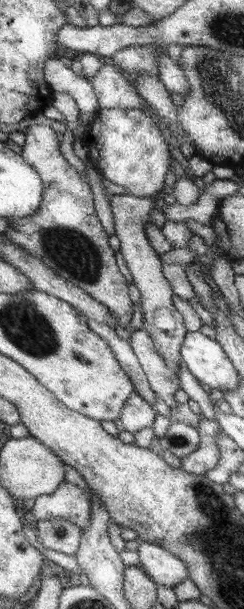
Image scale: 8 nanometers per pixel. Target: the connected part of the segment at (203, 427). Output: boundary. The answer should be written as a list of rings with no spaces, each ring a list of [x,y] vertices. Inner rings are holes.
[[[202,419],[197,428],[201,436],[199,447],[193,453],[181,458],[181,467],[187,473],[205,474],[217,467],[221,459],[221,451],[217,445],[217,434],[223,432],[217,421]]]

